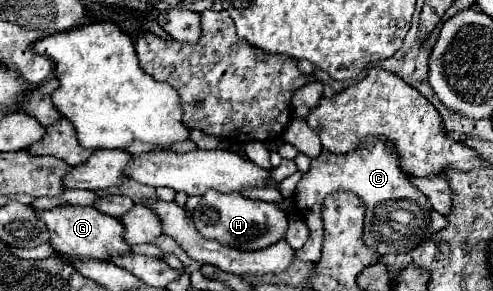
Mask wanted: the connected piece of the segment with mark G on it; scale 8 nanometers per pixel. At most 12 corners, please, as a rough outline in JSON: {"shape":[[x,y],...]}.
{"shape":[[94,207],[38,211],[70,259],[132,253],[120,219]]}

